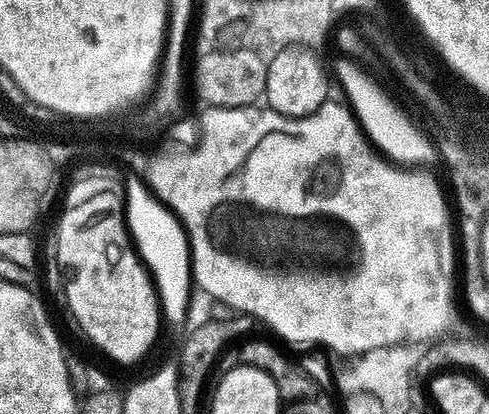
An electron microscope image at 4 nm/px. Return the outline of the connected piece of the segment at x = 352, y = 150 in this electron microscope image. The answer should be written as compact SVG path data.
M327 100L307 116L282 116L273 110L265 111L258 106L246 114L239 108L211 110L205 117L208 135L198 152L190 152L190 156L174 156L174 160L158 160L154 168L144 168L145 183L154 180L150 191L186 229L193 283L207 291L214 302L227 304L235 313L267 324L279 336L279 341L287 340L290 344L316 344L322 350L330 344L342 352L354 352L378 344L390 344L390 340L402 340L402 336L426 336L438 332L438 328L446 324L446 316L450 316L451 305L456 300L456 284L446 284L442 272L438 272L438 232L434 232L434 228L442 224L442 211L448 208L448 201L440 198L443 185L439 177L418 174L414 167L397 169L381 162L357 117L346 104Z

